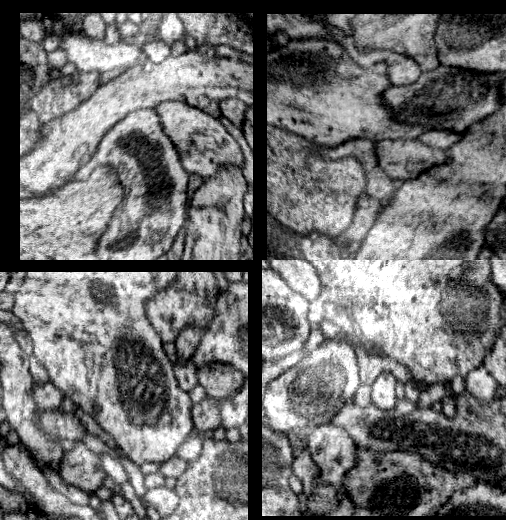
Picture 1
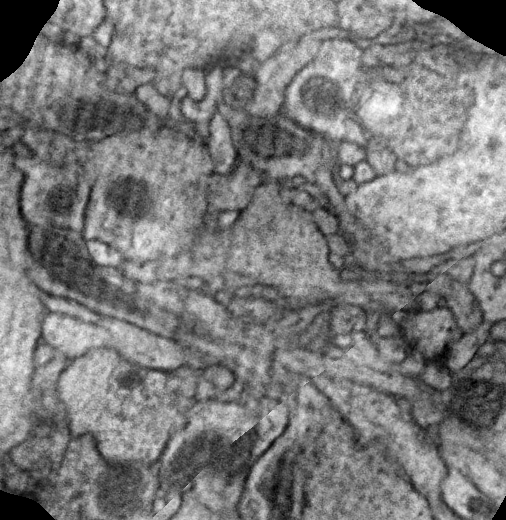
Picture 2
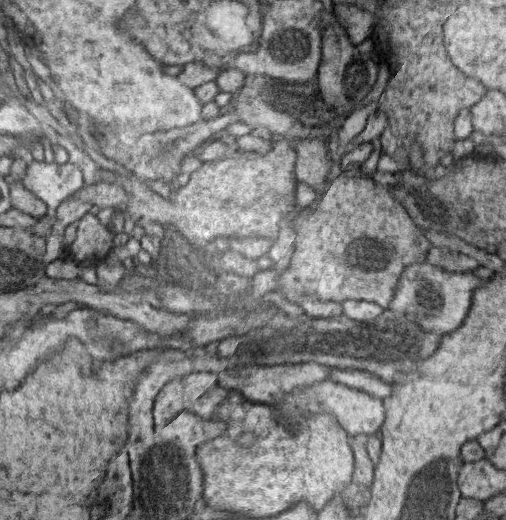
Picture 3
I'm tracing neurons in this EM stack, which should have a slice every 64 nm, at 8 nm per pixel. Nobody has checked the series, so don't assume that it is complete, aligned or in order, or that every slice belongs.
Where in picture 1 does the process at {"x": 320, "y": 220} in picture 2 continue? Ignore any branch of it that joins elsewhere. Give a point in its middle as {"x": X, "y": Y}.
{"x": 173, "y": 469}

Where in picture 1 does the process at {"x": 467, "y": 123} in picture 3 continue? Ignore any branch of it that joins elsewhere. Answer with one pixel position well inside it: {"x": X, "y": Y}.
{"x": 481, "y": 386}

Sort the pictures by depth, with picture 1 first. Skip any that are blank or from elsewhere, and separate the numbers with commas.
1, 2, 3

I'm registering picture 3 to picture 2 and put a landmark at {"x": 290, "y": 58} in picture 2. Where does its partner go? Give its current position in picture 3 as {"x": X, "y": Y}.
{"x": 332, "y": 27}

